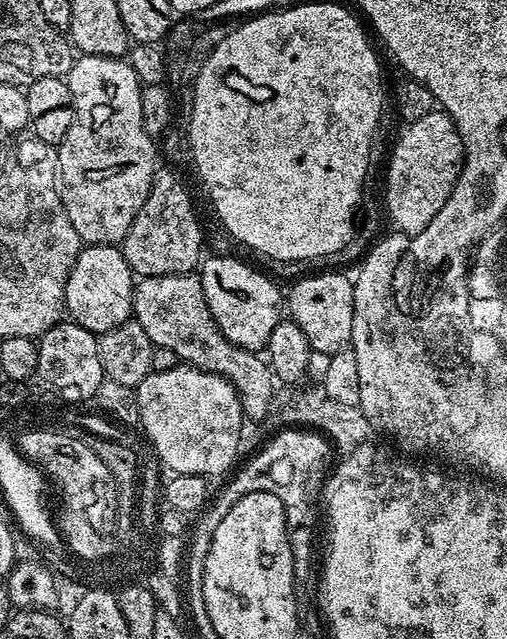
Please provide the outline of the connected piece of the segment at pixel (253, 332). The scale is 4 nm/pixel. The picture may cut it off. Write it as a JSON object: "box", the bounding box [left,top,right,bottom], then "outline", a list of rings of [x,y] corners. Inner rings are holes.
{"box":[200,258,283,351],"outline":[[[209,258],[200,266],[202,291],[220,332],[240,348],[261,351],[268,336],[272,336],[272,328],[283,317],[283,291],[282,294],[278,291],[277,284],[268,275],[253,270],[238,258]]]}

